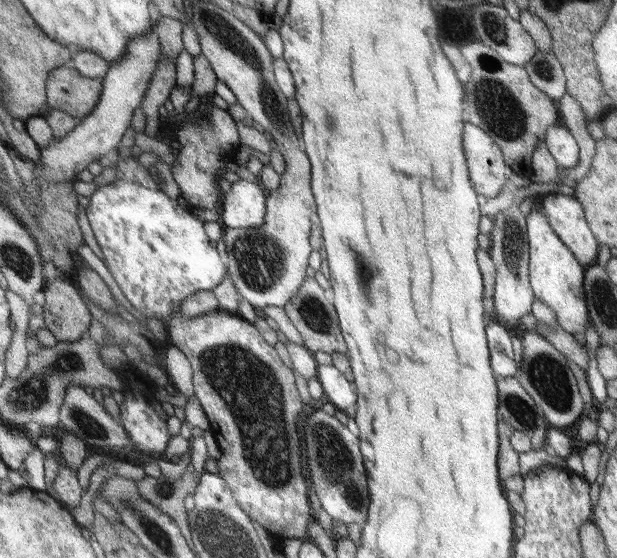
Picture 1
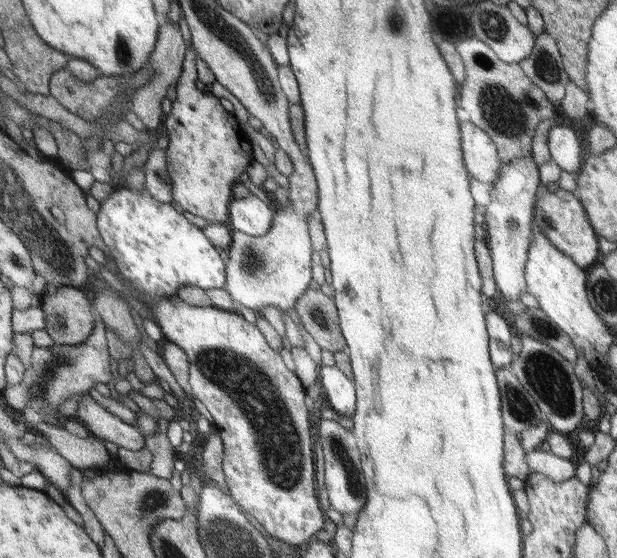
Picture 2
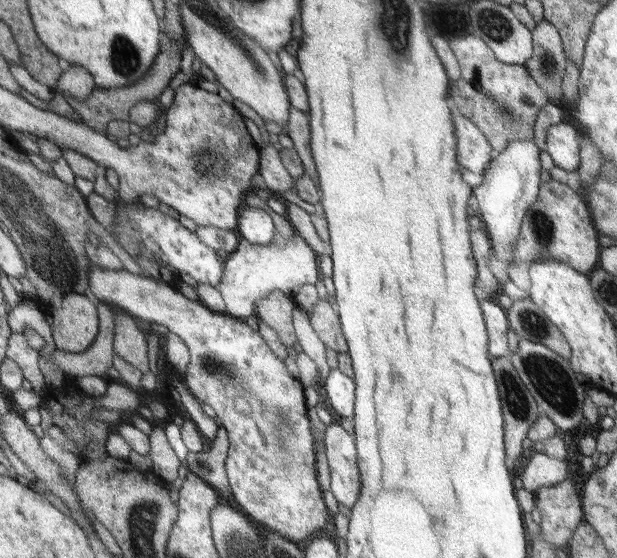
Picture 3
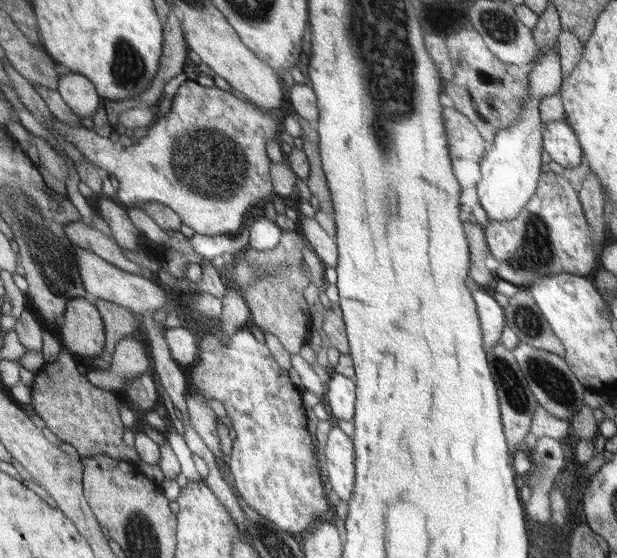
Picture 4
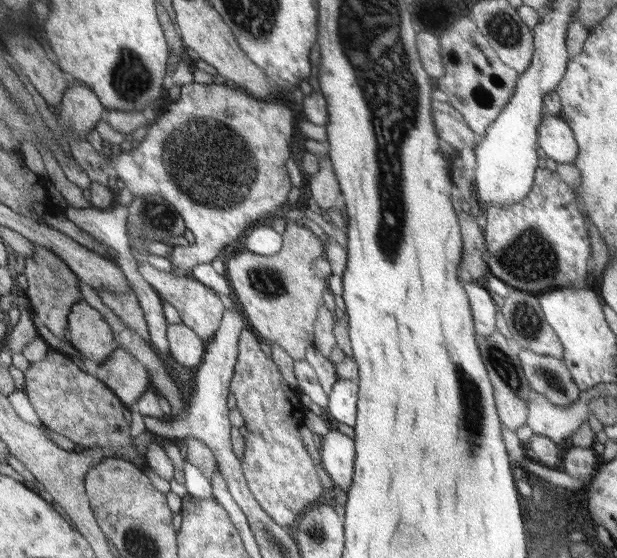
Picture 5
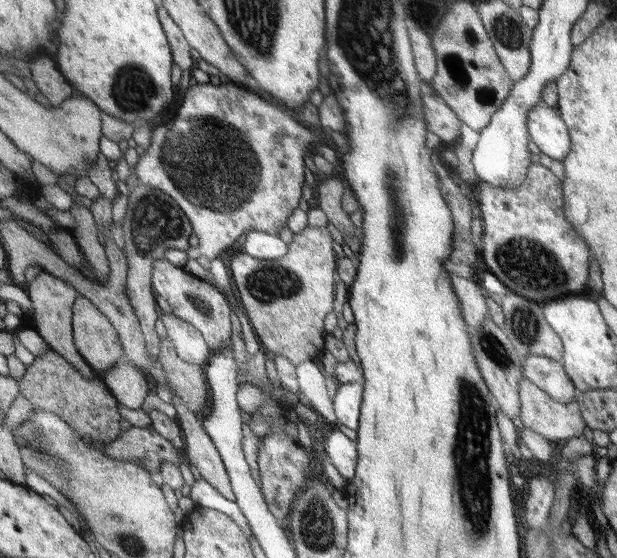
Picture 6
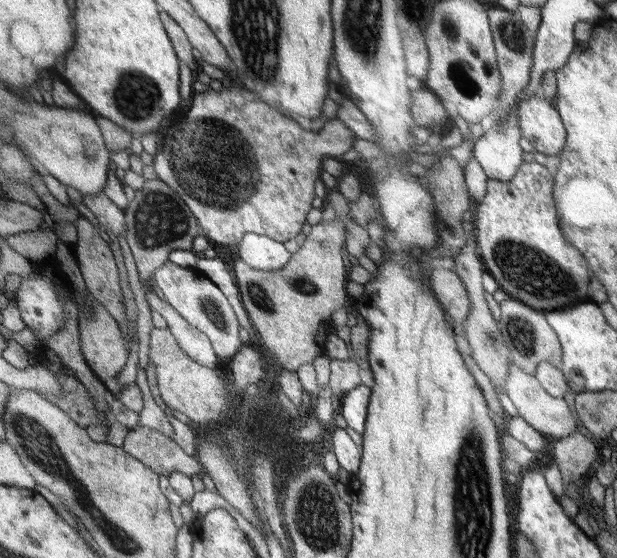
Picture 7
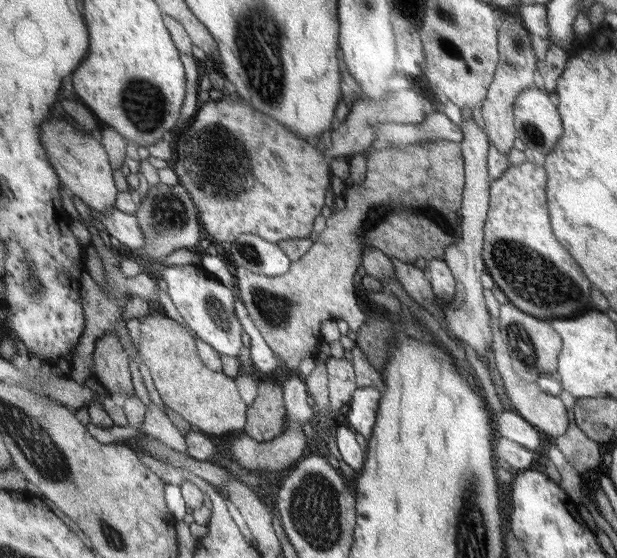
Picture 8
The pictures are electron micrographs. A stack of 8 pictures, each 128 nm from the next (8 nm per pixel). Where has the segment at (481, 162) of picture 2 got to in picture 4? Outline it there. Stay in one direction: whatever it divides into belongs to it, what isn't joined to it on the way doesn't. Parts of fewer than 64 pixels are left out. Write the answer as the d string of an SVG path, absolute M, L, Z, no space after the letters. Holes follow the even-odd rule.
M443 107L443 126L446 127L446 142L452 157L465 158L477 164L482 161L488 145L465 115L460 114L454 107Z

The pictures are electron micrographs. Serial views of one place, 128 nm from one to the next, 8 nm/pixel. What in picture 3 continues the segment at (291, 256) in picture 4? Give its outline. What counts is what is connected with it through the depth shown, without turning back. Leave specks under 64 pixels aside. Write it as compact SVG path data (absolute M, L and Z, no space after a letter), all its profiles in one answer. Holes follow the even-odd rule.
M275 291L269 293L269 297L255 301L253 315L258 322L263 322L272 328L285 346L292 346L296 338L291 322L291 312L296 307L291 297L283 295L281 291Z

